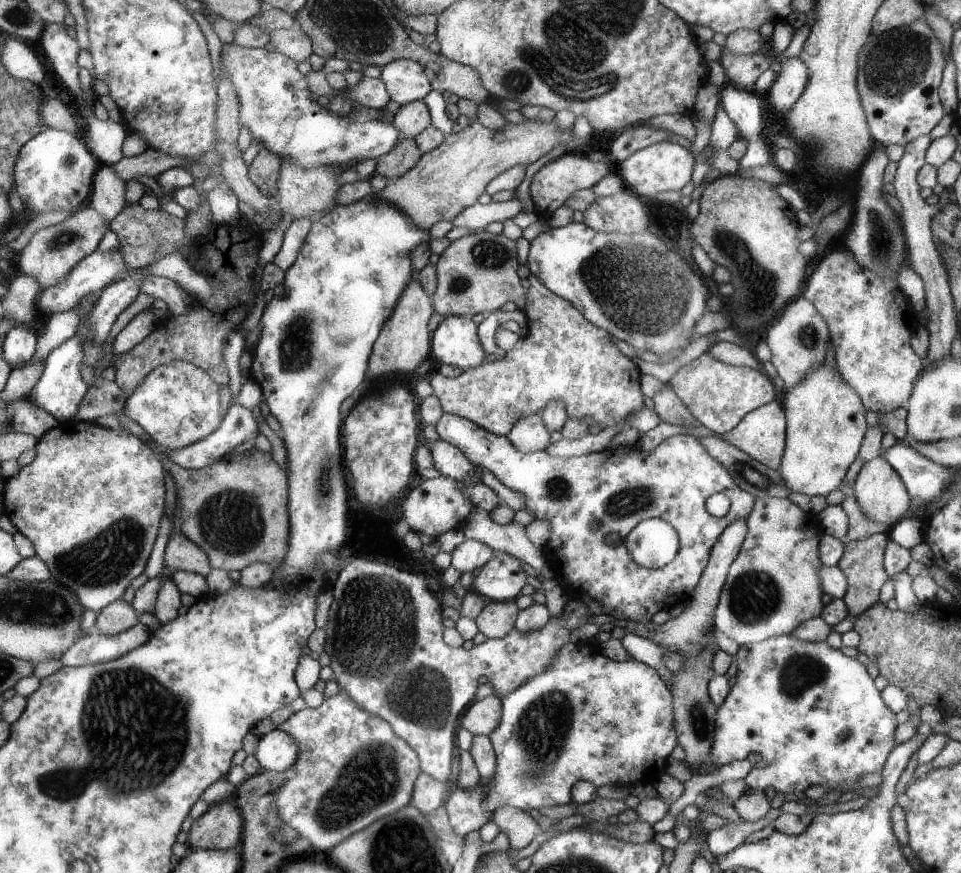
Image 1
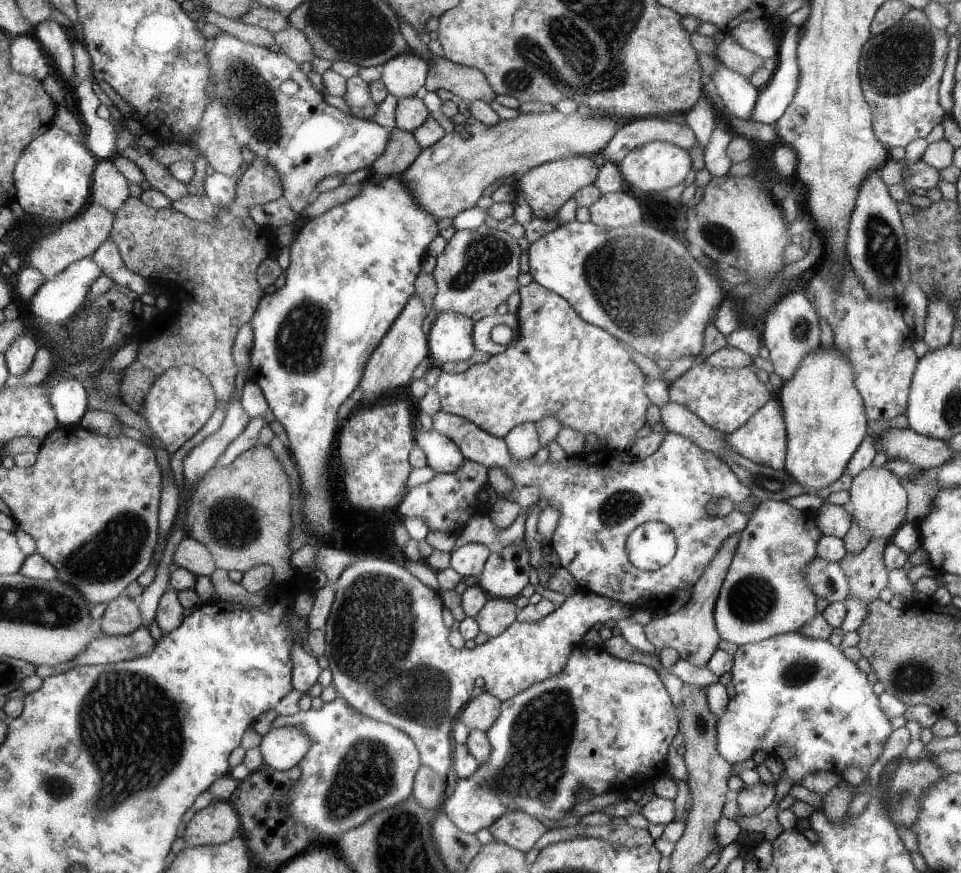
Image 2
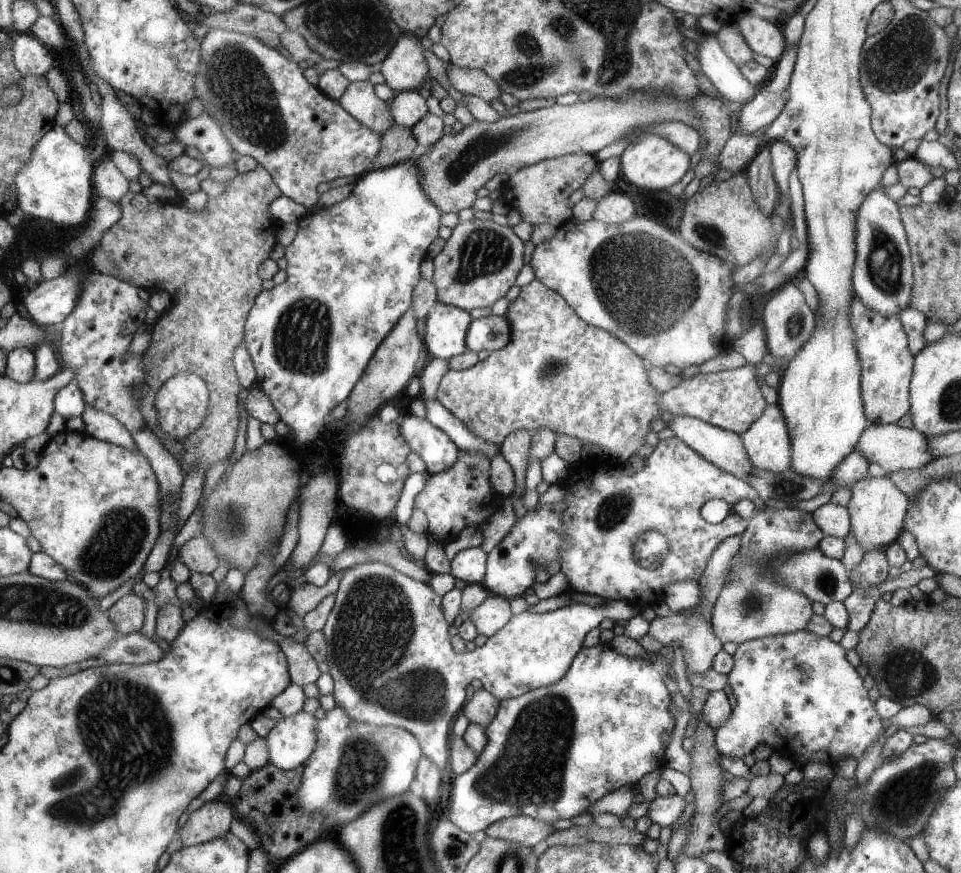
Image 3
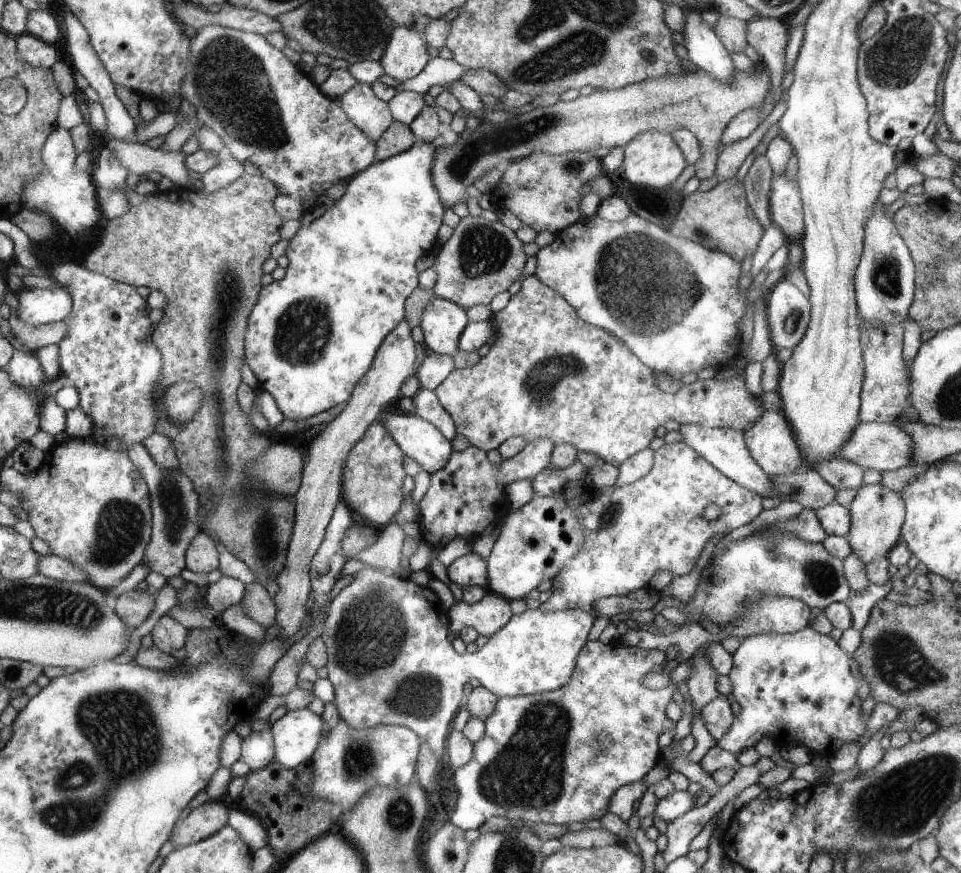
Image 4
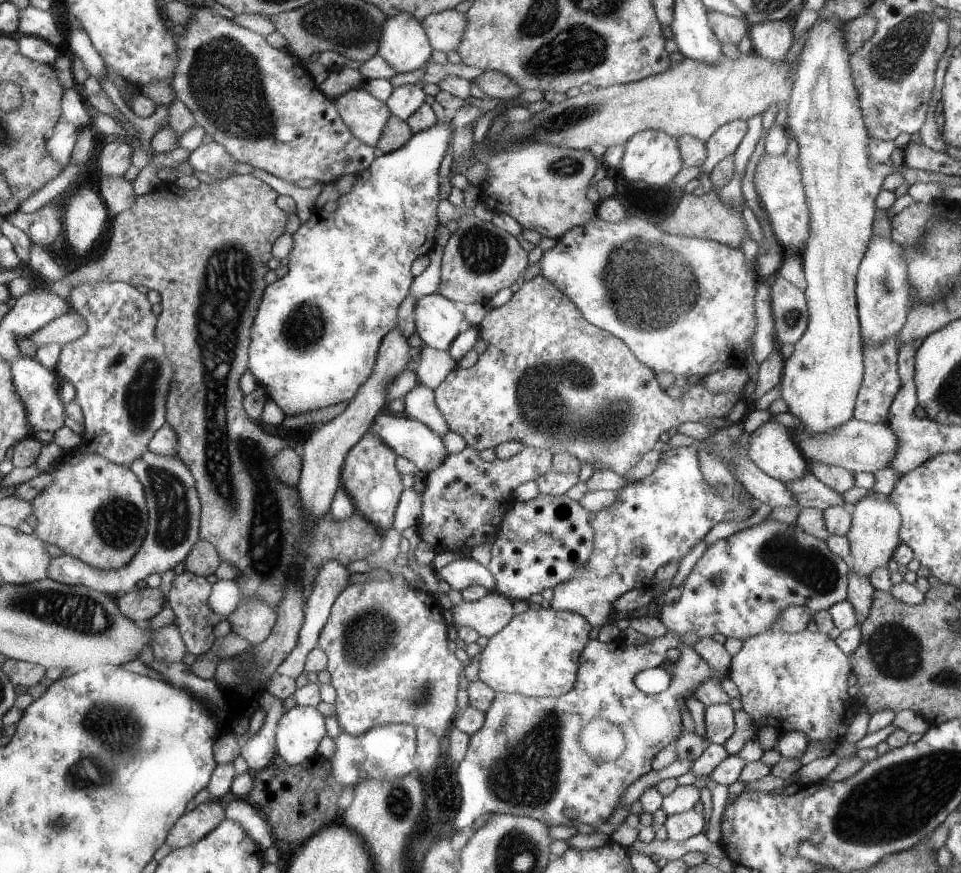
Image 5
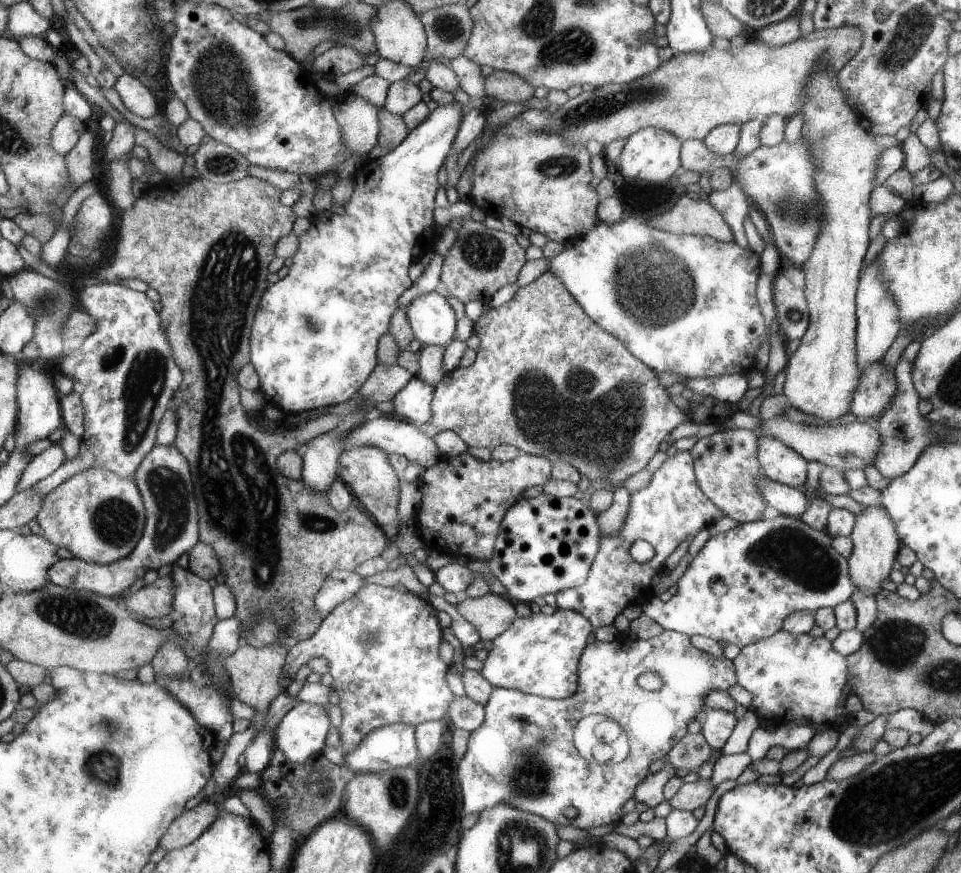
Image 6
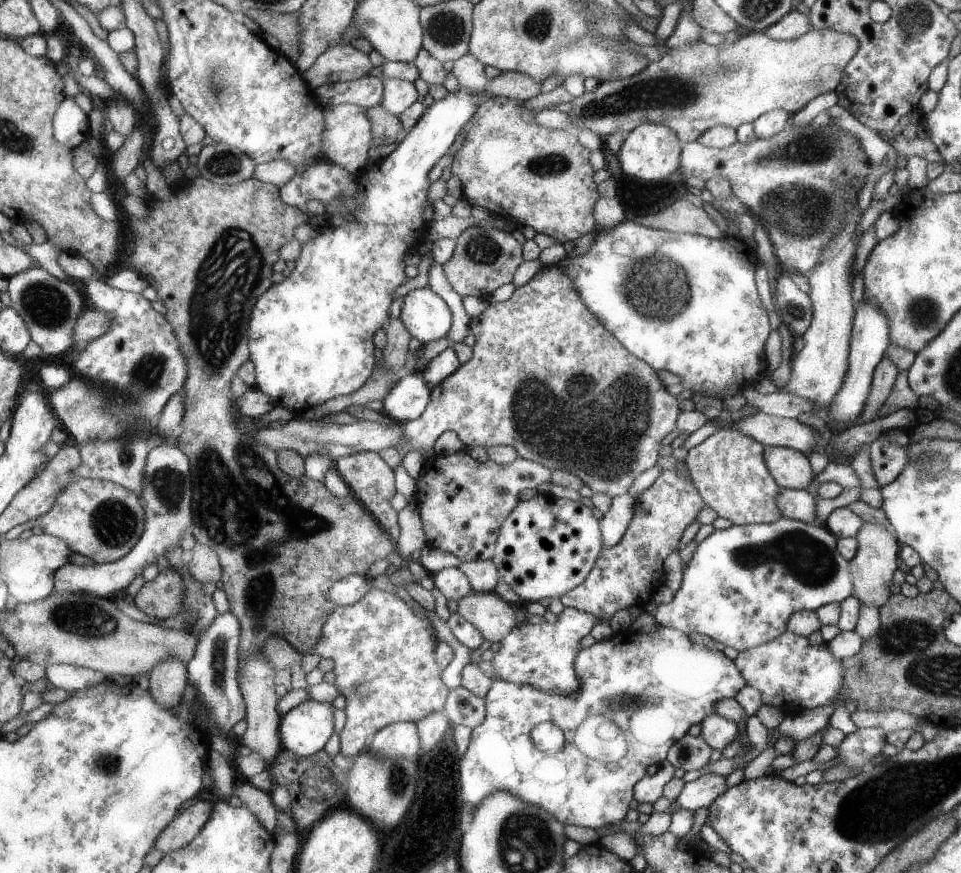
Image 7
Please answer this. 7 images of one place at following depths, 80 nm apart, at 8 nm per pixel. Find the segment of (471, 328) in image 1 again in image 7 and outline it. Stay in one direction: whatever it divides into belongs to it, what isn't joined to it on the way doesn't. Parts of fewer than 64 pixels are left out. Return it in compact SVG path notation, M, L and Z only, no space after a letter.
M434 286L406 294L400 318L423 346L437 341L437 338L447 337L452 322L451 312Z

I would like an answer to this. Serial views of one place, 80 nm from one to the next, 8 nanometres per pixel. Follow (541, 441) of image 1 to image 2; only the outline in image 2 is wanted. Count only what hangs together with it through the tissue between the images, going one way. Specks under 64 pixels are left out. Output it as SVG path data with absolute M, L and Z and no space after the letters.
M535 423L517 425L504 436L505 444L513 462L531 459L540 448Z

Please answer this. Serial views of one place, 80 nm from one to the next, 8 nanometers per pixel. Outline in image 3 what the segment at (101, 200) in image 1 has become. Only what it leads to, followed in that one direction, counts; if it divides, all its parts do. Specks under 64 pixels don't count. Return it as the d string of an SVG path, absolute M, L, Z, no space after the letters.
M104 154L96 164L94 172L94 189L97 196L120 201L130 190L130 180L119 170L115 161Z

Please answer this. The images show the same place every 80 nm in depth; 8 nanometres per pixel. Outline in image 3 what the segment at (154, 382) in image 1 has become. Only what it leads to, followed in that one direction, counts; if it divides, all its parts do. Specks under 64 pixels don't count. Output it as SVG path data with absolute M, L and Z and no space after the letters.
M189 371L177 373L159 389L155 396L154 406L159 428L177 440L195 433L208 417L211 396L208 382L201 375Z

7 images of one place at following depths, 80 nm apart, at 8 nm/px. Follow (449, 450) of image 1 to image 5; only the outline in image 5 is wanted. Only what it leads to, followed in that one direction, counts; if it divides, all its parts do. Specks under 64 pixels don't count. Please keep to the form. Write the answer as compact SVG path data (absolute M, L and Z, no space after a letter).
M404 413L380 414L376 420L373 421L370 432L381 436L381 440L384 440L384 442L389 445L389 448L392 448L399 457L405 457L413 461L418 466L419 471L427 474L435 470L447 456L440 436L426 424L414 418L407 417Z

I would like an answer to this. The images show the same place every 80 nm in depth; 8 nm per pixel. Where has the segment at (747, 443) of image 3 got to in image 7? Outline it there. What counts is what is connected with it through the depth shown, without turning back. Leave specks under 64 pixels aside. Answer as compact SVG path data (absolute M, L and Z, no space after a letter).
M765 446L764 464L776 480L777 487L785 489L805 489L811 480L808 458L800 451L777 446Z

